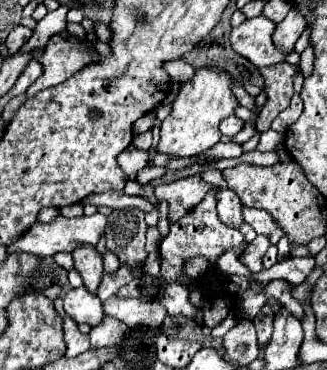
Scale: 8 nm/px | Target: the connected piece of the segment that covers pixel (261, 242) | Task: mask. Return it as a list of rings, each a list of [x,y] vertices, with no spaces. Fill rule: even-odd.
[[[257,235],[257,237],[251,241],[249,249],[241,253],[239,261],[241,261],[241,263],[245,263],[245,265],[249,265],[249,271],[253,271],[253,273],[261,271],[261,269],[263,269],[261,259],[263,259],[265,251],[269,249],[269,245],[271,245],[271,243],[269,243],[269,239],[267,239],[265,235]]]

